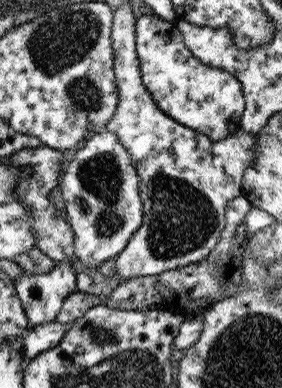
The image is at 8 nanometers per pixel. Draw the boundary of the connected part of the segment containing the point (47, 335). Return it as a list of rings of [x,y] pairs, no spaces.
[[[54,321],[29,328],[26,333],[19,338],[23,361],[26,363],[26,361],[33,358],[37,353],[56,345],[58,341],[60,341],[60,338],[66,333],[68,327],[69,325]]]

